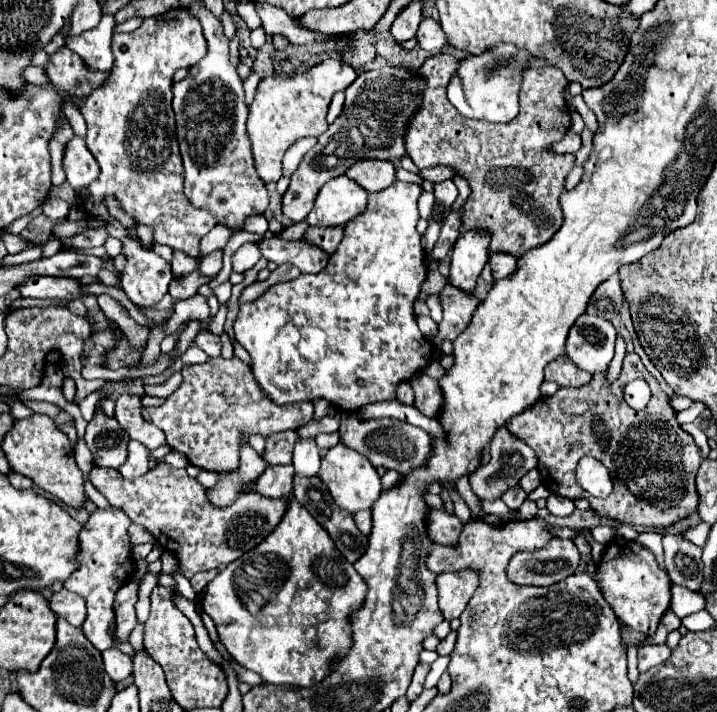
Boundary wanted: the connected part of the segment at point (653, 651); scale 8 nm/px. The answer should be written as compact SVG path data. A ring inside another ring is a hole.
M647 645L639 649L639 671L647 671L663 661L667 661L671 655L671 649L667 645Z

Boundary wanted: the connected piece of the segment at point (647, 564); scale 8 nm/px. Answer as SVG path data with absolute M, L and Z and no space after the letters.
M615 537L613 543L607 543L601 561L599 587L607 603L611 603L619 621L647 637L651 637L657 631L663 613L669 609L669 601L671 601L669 575L659 567L655 555L635 541L625 541Z

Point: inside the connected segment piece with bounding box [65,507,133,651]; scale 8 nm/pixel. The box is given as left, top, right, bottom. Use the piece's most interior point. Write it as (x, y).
(104, 564)

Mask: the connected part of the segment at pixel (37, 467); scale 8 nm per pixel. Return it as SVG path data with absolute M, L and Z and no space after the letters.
M33 413L29 419L15 421L13 429L5 435L1 447L15 473L29 477L37 487L41 487L45 493L61 499L69 507L75 507L75 509L85 507L85 501L87 501L85 477L75 463L71 441L53 423L53 419Z

